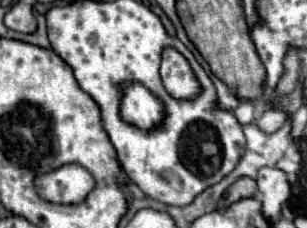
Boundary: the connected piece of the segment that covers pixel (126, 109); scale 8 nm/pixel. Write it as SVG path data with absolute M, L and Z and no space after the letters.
M134 82L130 86L124 86L120 114L126 122L136 124L142 130L150 130L162 120L164 108L156 96L152 96L142 84Z

